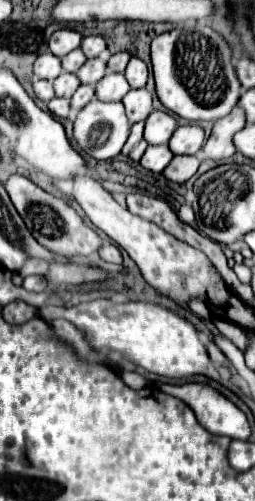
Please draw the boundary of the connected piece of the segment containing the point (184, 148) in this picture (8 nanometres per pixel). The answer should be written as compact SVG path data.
M196 124L180 126L170 138L170 150L174 154L196 154L204 144L204 130Z

